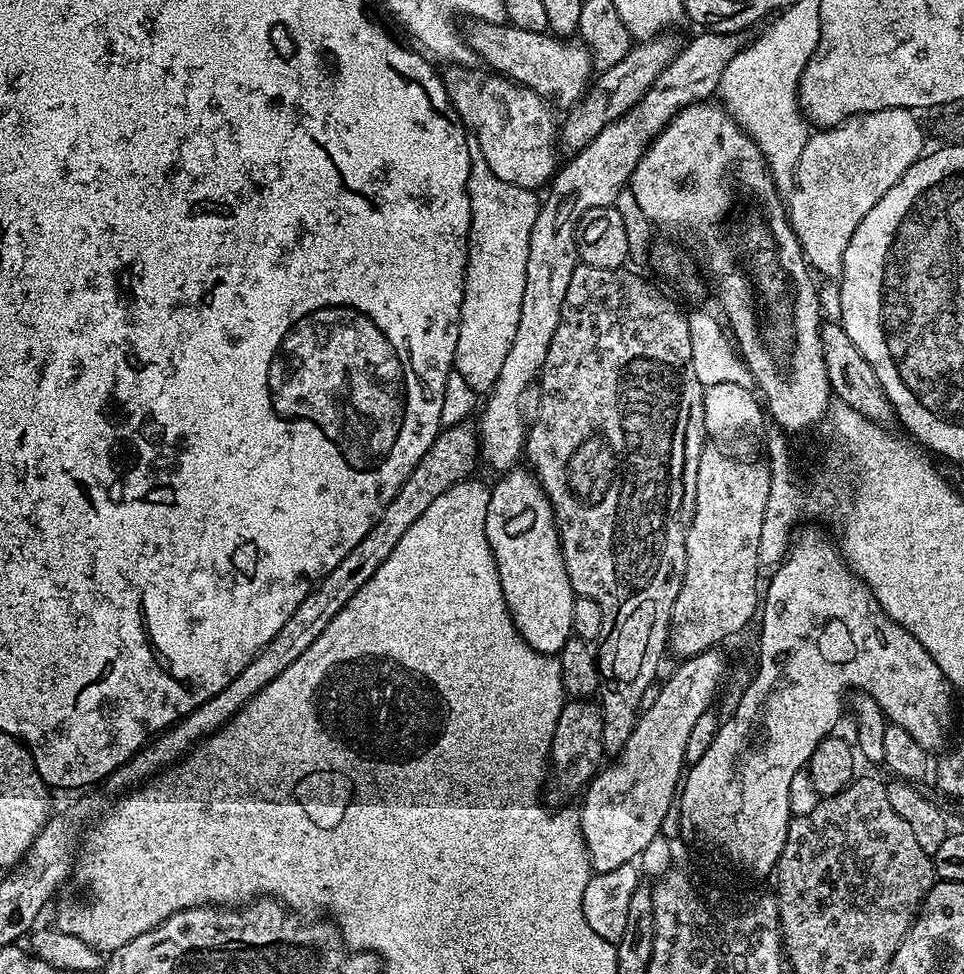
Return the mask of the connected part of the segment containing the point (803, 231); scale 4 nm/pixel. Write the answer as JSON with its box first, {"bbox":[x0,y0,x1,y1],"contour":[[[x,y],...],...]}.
{"bbox":[786,108,924,277],"contour":[[[887,108],[877,112],[864,112],[860,116],[851,116],[834,128],[816,130],[811,133],[802,150],[802,158],[798,158],[796,182],[790,189],[786,200],[788,220],[792,223],[794,234],[804,251],[804,259],[808,261],[813,273],[824,276],[839,277],[842,262],[846,254],[846,246],[850,246],[850,238],[854,230],[858,230],[858,222],[874,210],[874,202],[890,190],[910,170],[910,166],[920,159],[924,148],[924,132],[916,121],[917,113],[906,108]]]}

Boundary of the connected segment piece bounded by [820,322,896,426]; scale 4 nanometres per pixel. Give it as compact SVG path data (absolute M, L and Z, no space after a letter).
M839 322L821 323L820 341L822 358L826 362L828 385L832 387L832 396L839 403L850 406L852 410L858 410L858 414L862 414L870 422L891 425L896 420L896 409L886 398L886 392L882 390L882 382L878 382L878 374L874 374L874 366L870 366L870 362L862 358L858 346L850 342L850 334L846 334L844 325Z

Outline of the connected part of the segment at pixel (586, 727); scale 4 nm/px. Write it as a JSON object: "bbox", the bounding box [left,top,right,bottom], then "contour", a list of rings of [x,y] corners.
{"bbox":[550,699,606,802],"contour":[[[569,699],[554,726],[552,754],[550,757],[550,776],[556,779],[552,784],[552,796],[560,802],[568,802],[572,795],[583,793],[586,785],[596,777],[606,760],[602,742],[602,710],[599,703],[591,699]]]}

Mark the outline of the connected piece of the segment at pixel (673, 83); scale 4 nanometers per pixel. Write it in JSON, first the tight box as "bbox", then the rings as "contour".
{"bbox":[476,32,746,472],"contour":[[[731,32],[699,33],[692,41],[681,47],[680,53],[658,74],[654,86],[646,90],[644,97],[630,109],[624,116],[620,116],[598,138],[594,138],[582,151],[575,153],[568,165],[561,167],[550,181],[547,189],[548,197],[543,197],[538,218],[534,218],[534,230],[530,230],[530,250],[526,254],[526,290],[522,294],[522,314],[518,314],[518,334],[514,334],[514,342],[510,346],[510,354],[506,354],[506,362],[502,362],[502,370],[498,378],[491,381],[490,396],[486,406],[481,407],[480,422],[476,424],[480,438],[481,459],[488,462],[497,472],[505,472],[514,468],[519,463],[519,456],[523,455],[527,441],[526,419],[522,415],[522,396],[527,387],[534,384],[539,377],[541,368],[546,362],[546,354],[550,350],[550,342],[554,342],[554,330],[558,330],[558,322],[562,318],[562,306],[566,302],[566,289],[570,286],[570,278],[574,274],[578,263],[576,254],[576,230],[580,219],[590,210],[595,208],[610,208],[617,203],[620,191],[625,191],[626,185],[631,181],[632,172],[638,166],[638,162],[648,151],[649,144],[656,139],[669,122],[676,117],[682,108],[688,108],[691,104],[699,104],[707,101],[708,96],[719,89],[726,73],[731,69],[732,59],[740,53],[746,40],[743,35]]]}

